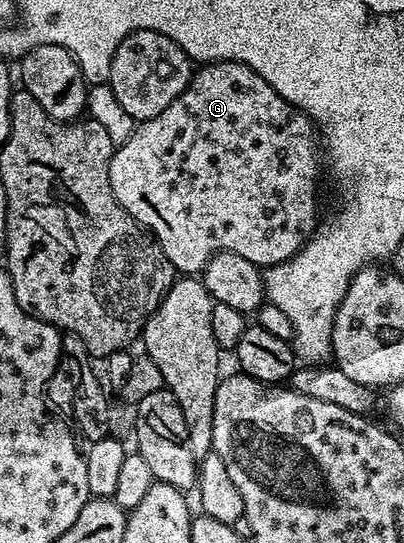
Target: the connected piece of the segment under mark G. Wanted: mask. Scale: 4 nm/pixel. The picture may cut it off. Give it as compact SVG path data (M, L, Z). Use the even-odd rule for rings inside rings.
M230 59L198 66L189 79L187 89L183 89L183 93L179 93L179 97L175 97L175 101L171 101L171 105L163 109L163 113L140 120L134 127L137 128L130 133L129 140L114 150L109 162L111 189L125 212L160 243L163 253L171 261L174 272L185 277L196 276L204 272L210 257L219 254L220 251L239 253L239 257L247 257L247 261L262 269L273 267L277 263L287 261L301 250L310 235L316 231L319 222L317 178L321 175L321 167L323 171L323 151L319 146L319 132L308 115L304 115L292 107L286 99L279 97L279 93L275 93L275 89L271 89L271 85L267 85L267 81L263 81L263 77L255 73L255 69L242 63L233 63Z

